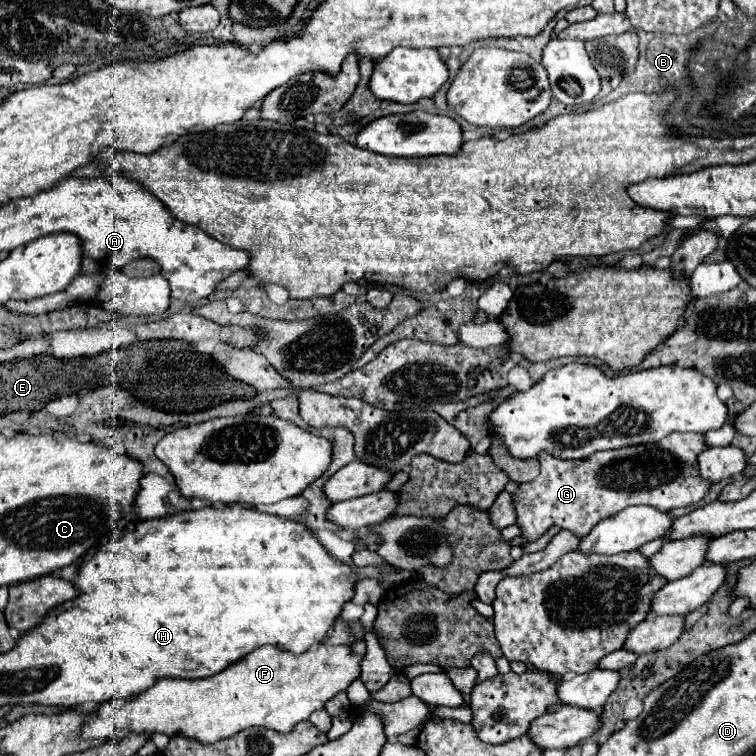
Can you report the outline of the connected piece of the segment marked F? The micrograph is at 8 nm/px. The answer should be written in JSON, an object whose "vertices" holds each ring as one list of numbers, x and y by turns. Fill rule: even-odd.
{"vertices":[[320,644,304,654,260,646,212,678,164,678,122,706,116,700,108,700,88,716,80,736,84,740,120,744,128,734,152,736,158,732,168,738,184,736,188,740,200,740,200,744,212,744,248,726,288,732,298,722,308,720,314,710,324,708,326,700,334,694,346,690,360,676,360,662,362,656,352,654,348,646]]}

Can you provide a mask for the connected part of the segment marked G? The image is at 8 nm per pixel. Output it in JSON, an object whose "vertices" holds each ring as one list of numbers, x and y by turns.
{"vertices":[[670,432,658,444,640,444,618,450,596,452,582,460,560,460,540,454,540,474,520,484,512,494,516,526,528,542,538,540,554,524,584,536,604,516,616,514,626,506,652,506,662,512,702,500,712,482,702,480,696,468,696,454,706,450,702,434]]}

